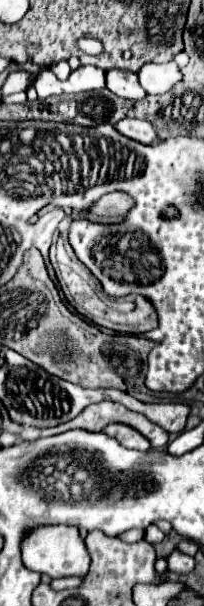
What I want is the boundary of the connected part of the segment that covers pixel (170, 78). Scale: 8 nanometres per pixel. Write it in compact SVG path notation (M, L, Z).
M169 61L169 63L145 63L141 71L137 73L141 87L149 95L161 95L169 91L177 81L181 81L181 71L179 67Z

